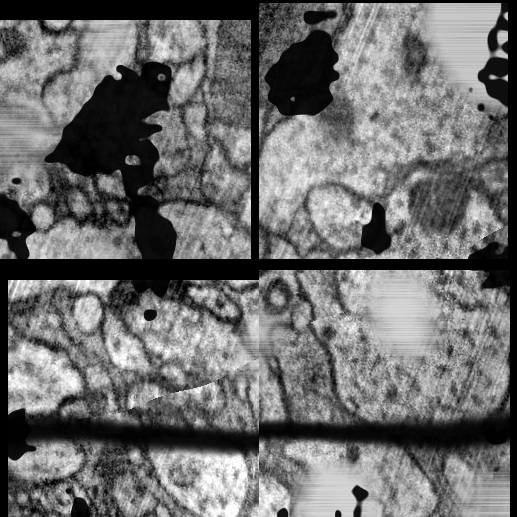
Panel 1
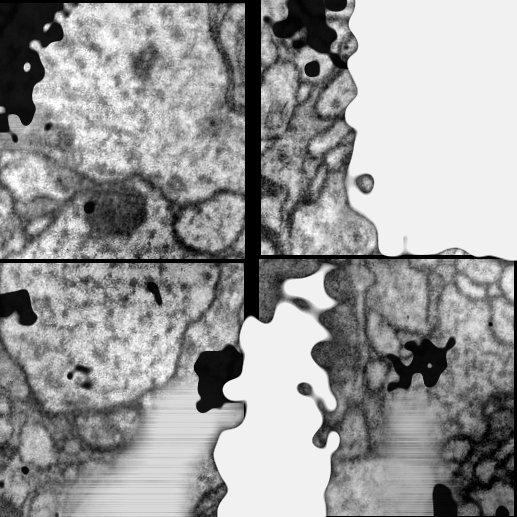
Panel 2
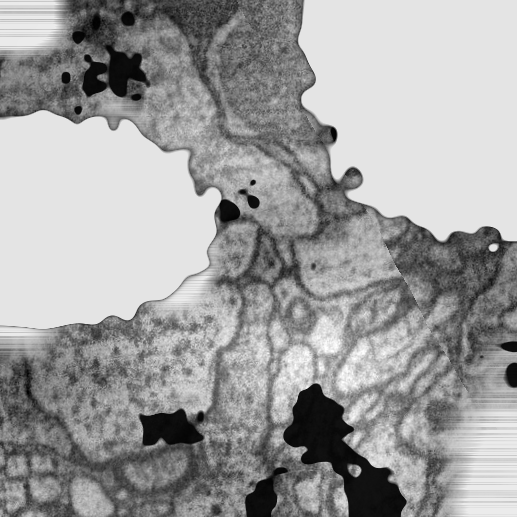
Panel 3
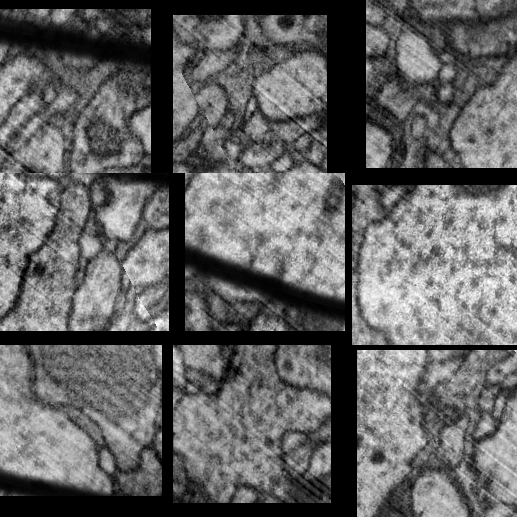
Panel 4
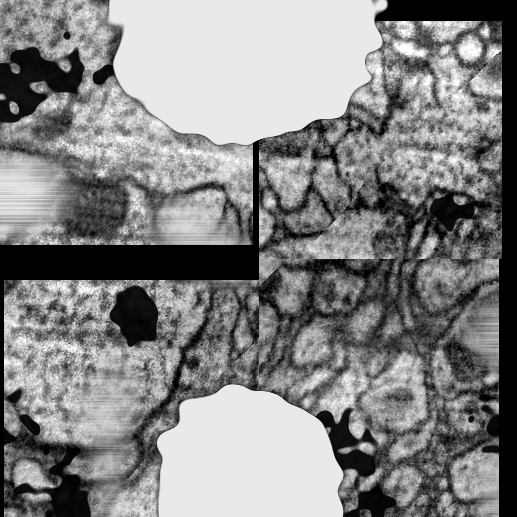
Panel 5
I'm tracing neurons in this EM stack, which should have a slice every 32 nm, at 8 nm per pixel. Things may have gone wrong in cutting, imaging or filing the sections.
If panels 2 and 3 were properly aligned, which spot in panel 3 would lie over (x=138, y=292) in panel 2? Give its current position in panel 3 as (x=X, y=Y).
(x=164, y=330)

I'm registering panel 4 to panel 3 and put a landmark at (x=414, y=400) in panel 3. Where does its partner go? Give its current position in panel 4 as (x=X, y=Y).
(x=7, y=156)

